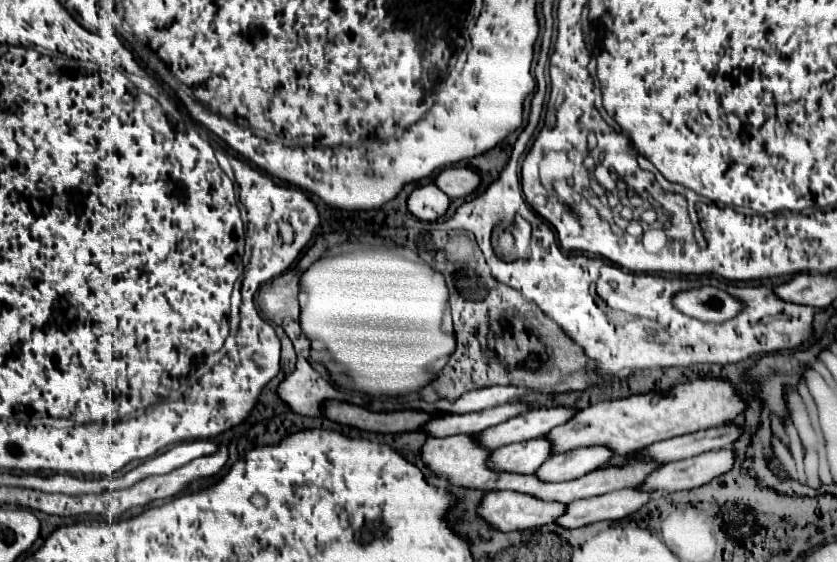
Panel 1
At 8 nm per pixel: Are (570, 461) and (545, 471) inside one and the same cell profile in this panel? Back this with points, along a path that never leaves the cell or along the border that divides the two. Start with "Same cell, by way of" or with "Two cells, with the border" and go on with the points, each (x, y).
Same cell, by way of (554, 470)

